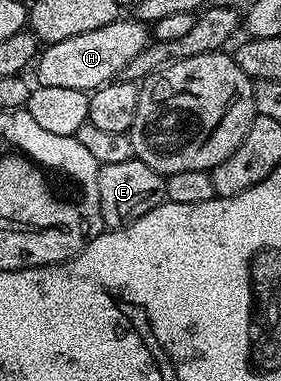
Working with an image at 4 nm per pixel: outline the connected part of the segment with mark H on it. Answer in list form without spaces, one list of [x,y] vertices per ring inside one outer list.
[[[120,19],[97,31],[85,31],[85,35],[73,35],[73,39],[61,39],[47,45],[38,54],[34,66],[38,84],[45,87],[73,87],[94,91],[118,78],[119,73],[149,43],[149,29],[144,22],[134,19]]]

